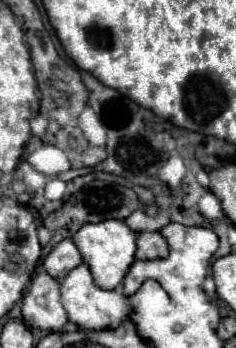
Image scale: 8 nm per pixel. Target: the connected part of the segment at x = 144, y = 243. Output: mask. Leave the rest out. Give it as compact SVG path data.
M138 233L136 259L158 259L168 255L168 245L160 233Z

